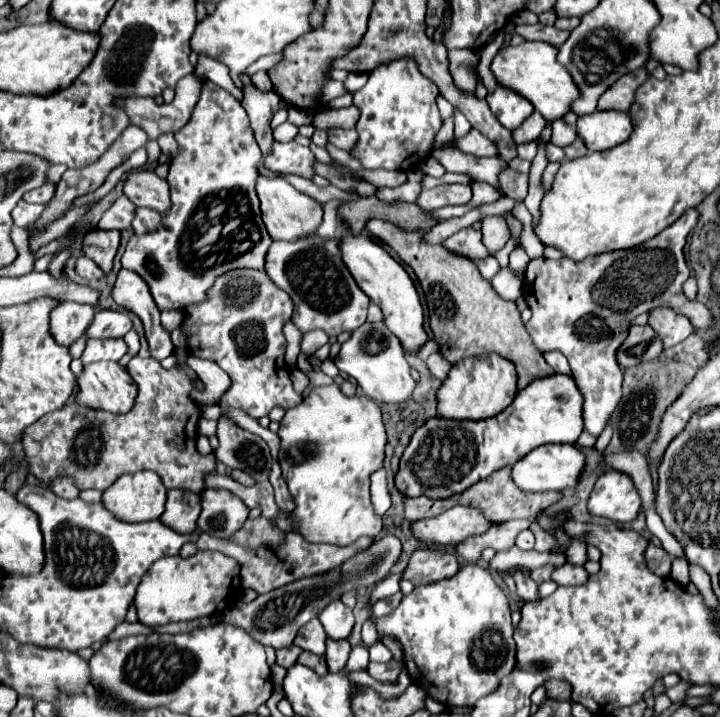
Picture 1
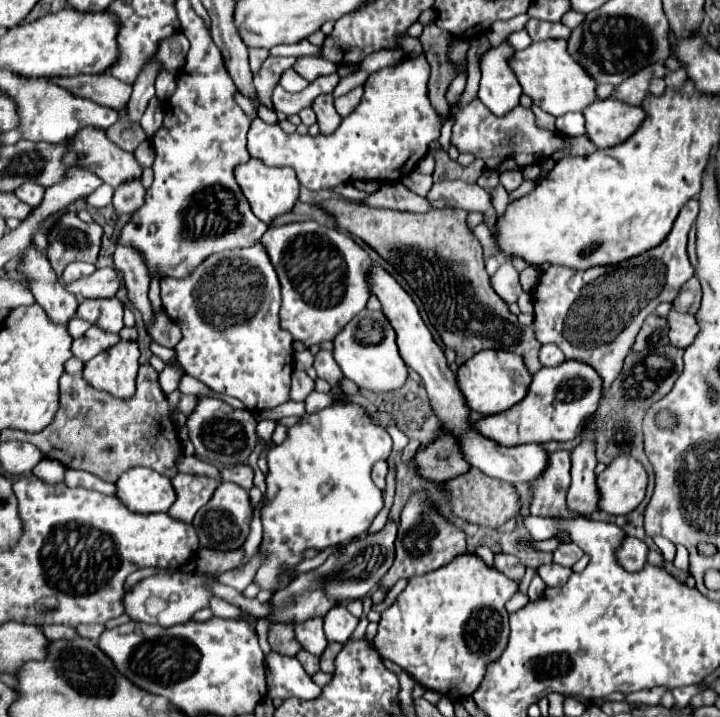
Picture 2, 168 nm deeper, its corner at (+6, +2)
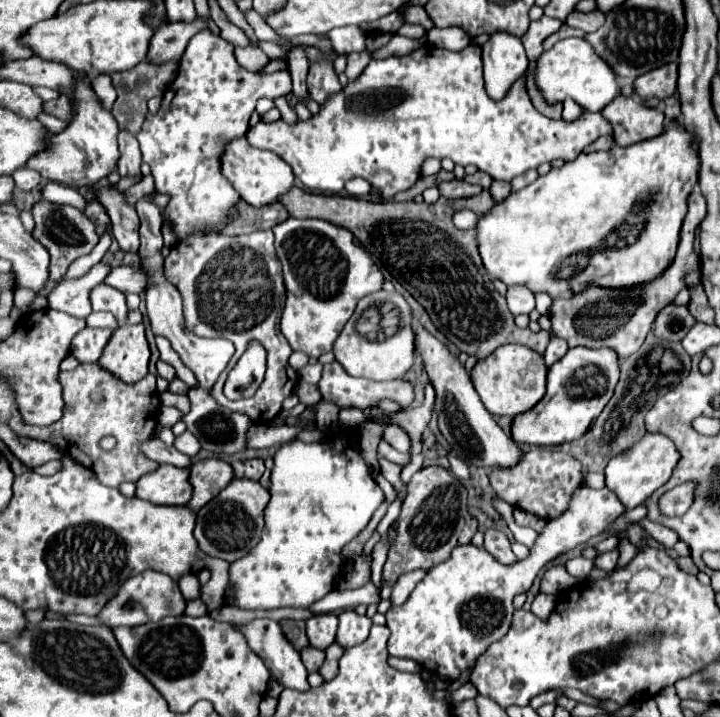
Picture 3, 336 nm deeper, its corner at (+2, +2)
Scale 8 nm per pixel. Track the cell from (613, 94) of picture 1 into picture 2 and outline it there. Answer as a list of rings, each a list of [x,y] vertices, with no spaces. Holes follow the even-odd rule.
[[[656,62],[654,66],[646,66],[646,70],[638,70],[634,76],[630,76],[626,82],[622,82],[614,92],[614,98],[628,102],[632,106],[640,106],[648,94],[650,80],[664,78],[664,74],[666,74],[664,62]]]

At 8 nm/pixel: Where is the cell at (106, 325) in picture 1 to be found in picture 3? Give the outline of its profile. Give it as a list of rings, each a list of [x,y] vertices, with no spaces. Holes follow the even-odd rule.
[[[98,284],[92,292],[90,292],[90,302],[92,302],[92,310],[94,312],[110,312],[114,314],[114,318],[118,320],[118,326],[124,326],[128,320],[128,308],[126,308],[126,296],[110,286]]]

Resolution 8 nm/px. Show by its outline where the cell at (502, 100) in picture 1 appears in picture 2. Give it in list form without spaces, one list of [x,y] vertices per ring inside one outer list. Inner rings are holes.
[[[508,42],[490,48],[480,58],[482,80],[480,80],[478,98],[496,116],[508,114],[508,110],[512,110],[518,104],[522,94],[522,88],[518,86],[518,80],[510,66],[512,58],[514,58],[514,48]]]

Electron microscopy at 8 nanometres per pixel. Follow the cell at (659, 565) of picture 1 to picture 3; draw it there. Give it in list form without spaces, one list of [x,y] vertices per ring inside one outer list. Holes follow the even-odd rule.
[[[614,548],[614,550],[610,550],[610,552],[600,554],[594,564],[596,564],[596,568],[608,572],[608,570],[614,570],[614,566],[616,566],[616,562],[618,562],[618,556],[620,556],[620,552],[618,552],[618,548]]]

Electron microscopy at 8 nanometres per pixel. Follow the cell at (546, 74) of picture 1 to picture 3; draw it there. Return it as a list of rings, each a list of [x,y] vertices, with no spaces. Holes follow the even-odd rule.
[[[566,38],[546,50],[536,62],[536,86],[550,106],[572,98],[590,112],[600,112],[602,106],[612,102],[620,92],[614,72],[600,56],[596,56],[584,38]]]

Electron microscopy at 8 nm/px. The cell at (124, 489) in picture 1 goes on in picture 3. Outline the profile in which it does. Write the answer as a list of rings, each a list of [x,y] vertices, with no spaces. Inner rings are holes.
[[[162,464],[158,470],[144,474],[136,482],[136,496],[162,506],[188,504],[192,486],[188,482],[188,470]]]

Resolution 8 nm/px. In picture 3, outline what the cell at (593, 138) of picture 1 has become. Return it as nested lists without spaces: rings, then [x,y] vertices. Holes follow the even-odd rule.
[[[622,94],[614,98],[614,102],[610,102],[602,114],[612,126],[616,146],[630,146],[654,138],[662,134],[664,128],[664,112],[660,108],[650,108]]]

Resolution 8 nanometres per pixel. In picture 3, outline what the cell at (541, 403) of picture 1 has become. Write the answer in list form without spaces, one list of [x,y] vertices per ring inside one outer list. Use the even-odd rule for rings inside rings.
[[[570,348],[566,356],[548,368],[546,394],[526,414],[512,418],[512,438],[518,444],[536,444],[536,446],[558,446],[562,442],[578,440],[590,424],[598,418],[602,408],[612,398],[614,386],[618,382],[618,356],[610,348]]]

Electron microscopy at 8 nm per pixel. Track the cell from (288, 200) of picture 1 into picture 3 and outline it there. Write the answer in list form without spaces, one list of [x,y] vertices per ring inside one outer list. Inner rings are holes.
[[[246,138],[232,140],[226,146],[226,152],[222,156],[222,174],[230,180],[234,190],[254,208],[262,208],[270,202],[276,202],[294,186],[294,172],[290,170],[290,166],[270,150],[252,148]]]

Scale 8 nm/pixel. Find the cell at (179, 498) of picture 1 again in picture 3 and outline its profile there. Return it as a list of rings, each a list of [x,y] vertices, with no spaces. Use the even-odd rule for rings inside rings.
[[[210,458],[200,460],[190,466],[190,484],[192,484],[192,500],[188,506],[198,512],[206,502],[210,502],[218,492],[234,478],[232,466],[224,460]]]

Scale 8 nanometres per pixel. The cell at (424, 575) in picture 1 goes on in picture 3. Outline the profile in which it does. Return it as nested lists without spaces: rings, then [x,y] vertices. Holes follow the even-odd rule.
[[[424,466],[422,470],[418,470],[412,480],[408,482],[408,496],[402,504],[402,512],[398,516],[398,538],[392,544],[392,548],[388,550],[388,560],[382,568],[382,586],[394,586],[396,580],[410,572],[410,570],[432,570],[434,566],[442,564],[444,560],[450,558],[450,552],[456,546],[462,544],[470,544],[472,536],[478,530],[478,522],[468,514],[468,506],[466,506],[466,488],[460,484],[458,478],[454,478],[448,470],[440,468],[440,466]]]

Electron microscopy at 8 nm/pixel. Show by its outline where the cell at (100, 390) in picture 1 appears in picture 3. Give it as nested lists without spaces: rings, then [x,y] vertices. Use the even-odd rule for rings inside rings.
[[[142,324],[116,328],[98,364],[124,384],[136,384],[148,374],[150,348]]]

